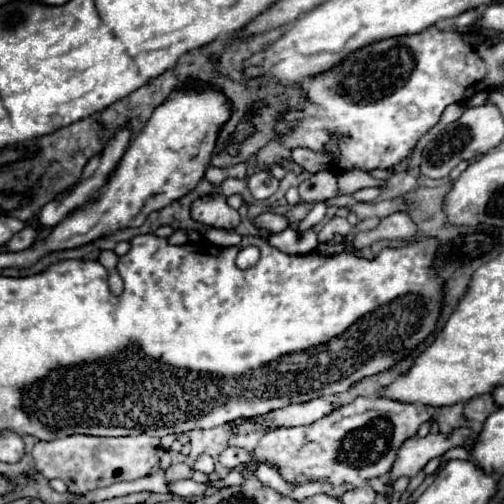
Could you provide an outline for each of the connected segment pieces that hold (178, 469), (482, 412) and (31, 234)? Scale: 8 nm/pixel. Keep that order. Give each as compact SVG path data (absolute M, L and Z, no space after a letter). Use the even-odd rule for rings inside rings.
M185 462L181 464L171 464L165 472L165 478L167 482L177 482L177 480L183 480L183 478L191 478L193 476L193 468Z
M483 394L483 396L471 398L471 400L465 404L463 416L465 416L467 420L485 422L487 416L489 416L491 412L495 412L495 410L497 410L497 406L495 406L495 402L491 400L491 396L489 396L489 394Z
M25 226L21 232L17 232L15 236L11 236L9 242L5 242L5 250L11 250L11 252L19 252L19 250L25 250L29 248L39 236L39 230L33 228L33 226Z

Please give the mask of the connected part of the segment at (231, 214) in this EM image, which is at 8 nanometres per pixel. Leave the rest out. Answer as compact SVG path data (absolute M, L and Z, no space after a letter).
M209 194L193 200L191 204L191 218L211 226L211 228L223 228L223 230L233 230L239 226L239 212L227 206L223 194Z

